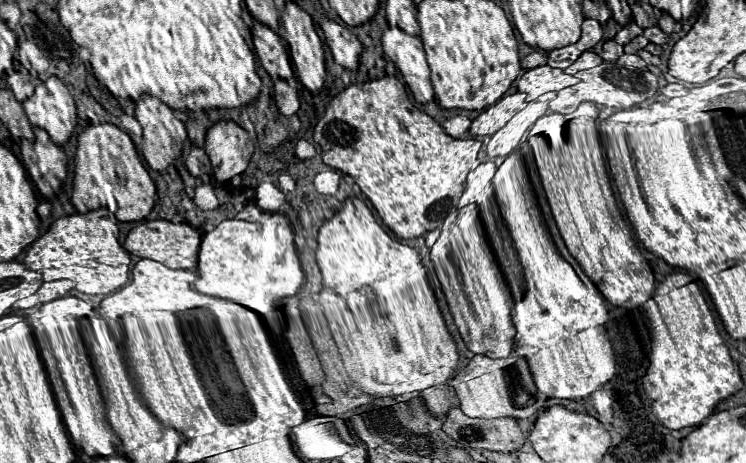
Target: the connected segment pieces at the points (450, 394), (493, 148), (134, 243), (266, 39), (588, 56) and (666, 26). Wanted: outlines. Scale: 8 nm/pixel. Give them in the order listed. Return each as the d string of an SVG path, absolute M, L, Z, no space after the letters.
M449 384L431 386L431 388L421 392L421 398L423 398L425 406L429 408L429 412L437 418L443 418L453 406L459 406L455 390Z
M549 92L541 98L537 98L535 102L529 102L521 112L517 112L501 130L497 130L485 152L489 158L495 158L495 156L507 156L511 154L519 144L521 144L521 138L523 134L535 124L537 118L541 118L547 110L549 110L549 100L555 98L555 92Z
M151 220L151 222L141 222L135 226L127 238L125 238L125 250L137 258L149 258L157 260L167 268L183 268L183 270L193 270L197 268L197 254L199 254L199 244L201 244L201 232L195 230L193 226L181 222L173 224L169 220Z
M253 22L251 26L253 32L253 46L255 52L263 64L263 68L269 72L269 76L281 76L281 60L285 60L287 52L281 44L281 38L265 24L261 22Z
M589 50L589 52L583 52L583 54L581 54L581 56L579 56L579 58L577 58L577 60L575 60L567 70L565 70L565 72L567 72L567 74L585 72L587 68L597 68L597 66L599 66L599 64L603 64L603 62L607 61L604 61L601 56L597 56L595 52L591 52L591 50Z
M663 14L659 18L659 28L665 34L679 33L682 30L682 24L681 22L675 21L669 14Z

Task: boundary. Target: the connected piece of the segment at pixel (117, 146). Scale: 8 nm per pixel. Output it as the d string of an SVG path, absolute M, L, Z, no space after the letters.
M113 124L89 126L79 134L75 153L73 196L71 202L77 212L85 214L95 208L106 207L113 214L117 211L119 222L145 220L153 208L155 184L139 160L139 154L121 128Z

